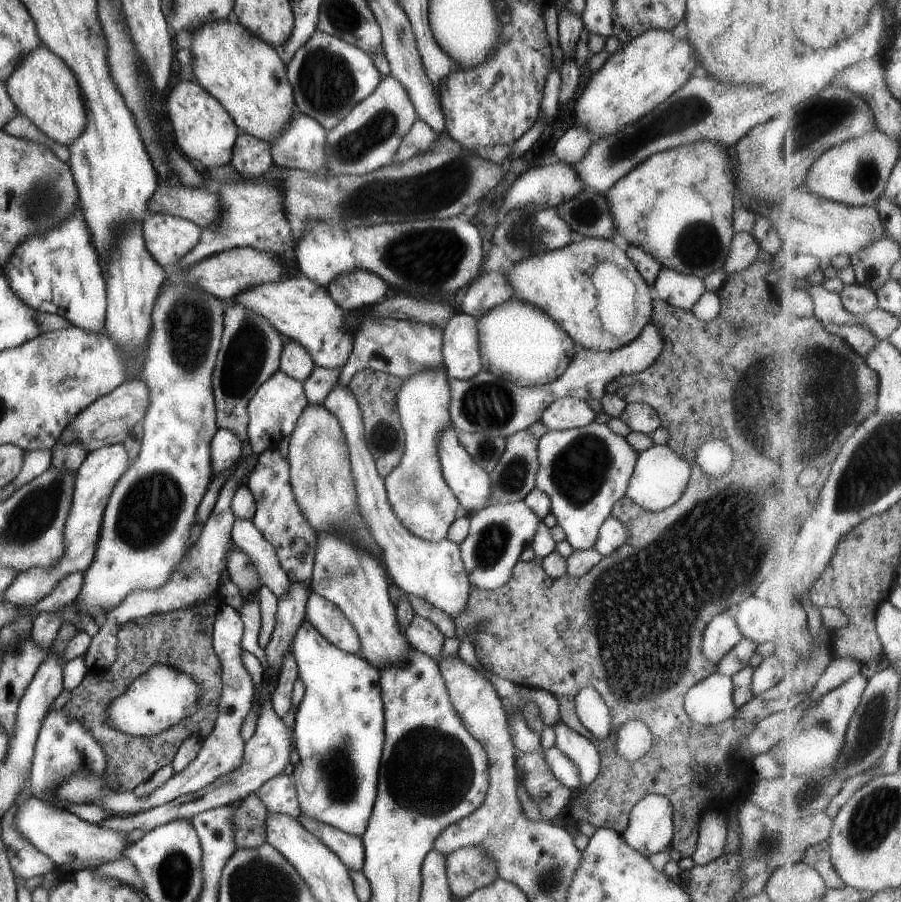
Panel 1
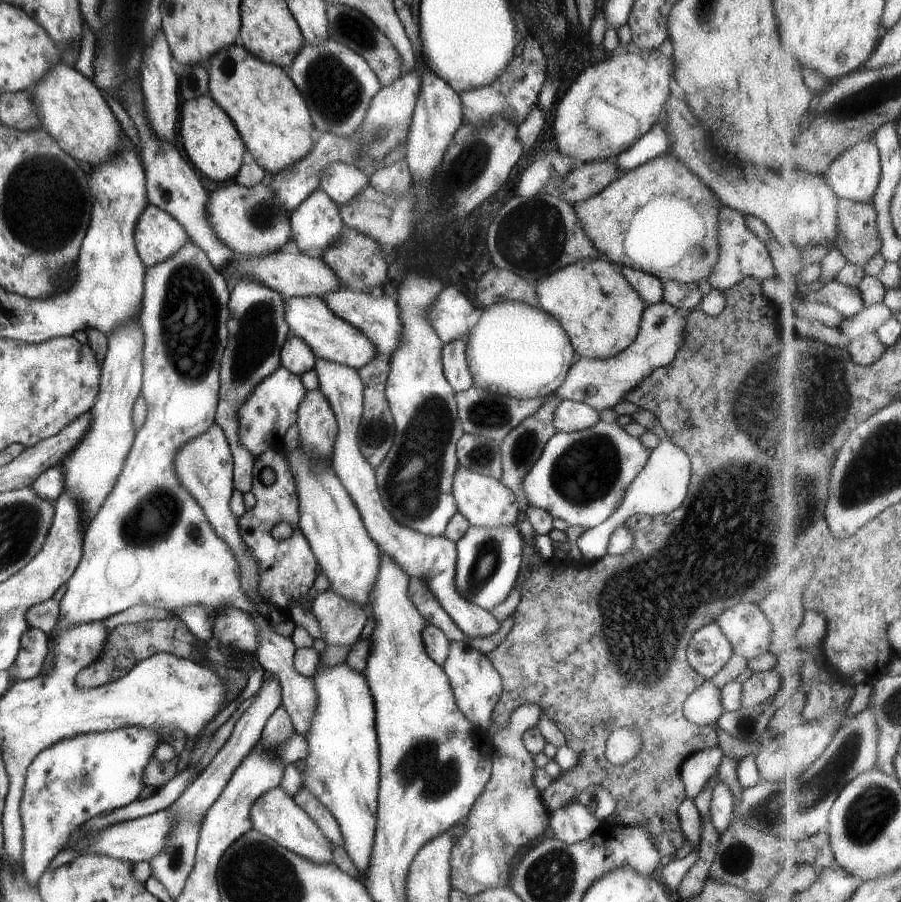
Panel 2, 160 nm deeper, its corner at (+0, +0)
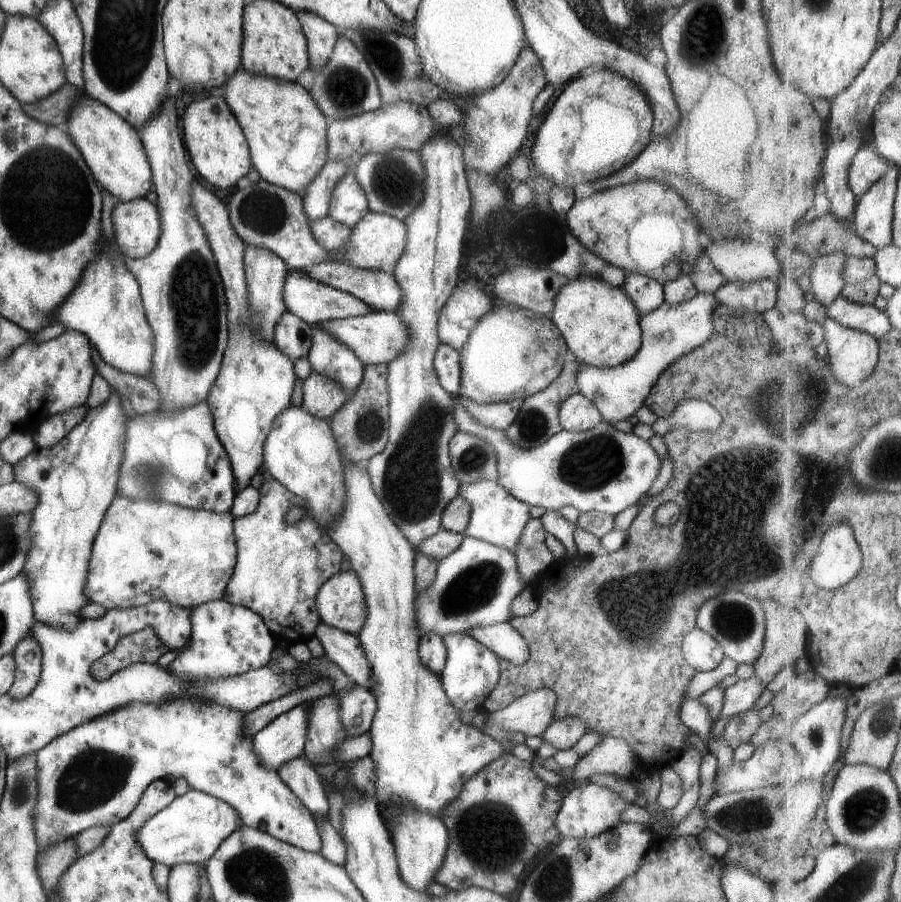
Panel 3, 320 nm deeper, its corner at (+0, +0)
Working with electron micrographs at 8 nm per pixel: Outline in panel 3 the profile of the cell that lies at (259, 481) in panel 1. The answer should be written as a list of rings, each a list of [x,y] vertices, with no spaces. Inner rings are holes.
[[[265,470],[260,471],[261,486],[258,488],[257,506],[249,513],[232,520],[233,538],[236,544],[236,561],[233,572],[226,582],[224,593],[225,602],[239,605],[261,617],[269,632],[277,638],[278,643],[289,645],[297,641],[305,642],[314,636],[314,628],[320,623],[320,616],[316,609],[316,592],[322,582],[339,571],[342,559],[341,551],[334,542],[320,529],[313,517],[306,513],[295,524],[285,523],[283,516],[289,506],[300,506],[307,512],[306,502],[289,492],[280,482],[277,482]]]

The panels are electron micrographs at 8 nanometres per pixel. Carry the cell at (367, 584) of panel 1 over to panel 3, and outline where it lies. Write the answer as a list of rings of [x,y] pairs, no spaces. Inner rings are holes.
[[[287,405],[271,421],[263,441],[261,468],[289,492],[302,498],[308,506],[306,513],[326,532],[326,526],[340,513],[344,497],[342,462],[327,422],[309,414],[302,405]]]

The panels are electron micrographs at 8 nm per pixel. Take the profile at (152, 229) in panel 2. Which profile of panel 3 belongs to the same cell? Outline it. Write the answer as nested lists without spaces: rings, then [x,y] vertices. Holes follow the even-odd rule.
[[[147,199],[114,201],[110,214],[114,242],[123,256],[141,258],[149,254],[157,244],[160,227],[154,203]]]

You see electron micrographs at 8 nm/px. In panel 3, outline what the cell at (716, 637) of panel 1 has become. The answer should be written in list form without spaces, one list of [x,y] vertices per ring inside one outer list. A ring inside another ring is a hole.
[[[694,628],[682,640],[682,657],[697,673],[713,670],[724,657],[721,647],[706,632]]]

